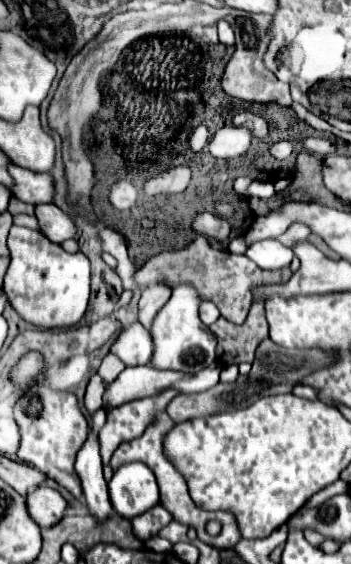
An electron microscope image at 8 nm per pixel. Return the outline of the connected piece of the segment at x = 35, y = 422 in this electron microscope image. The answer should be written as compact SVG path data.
M62 392L60 408L46 408L46 412L42 412L42 414L28 412L26 416L28 418L16 418L16 422L20 426L20 434L22 434L22 442L20 442L20 448L18 448L18 458L22 462L34 466L36 470L46 474L48 478L56 480L74 498L80 498L82 496L82 486L80 486L80 478L78 478L76 470L74 470L74 460L76 460L78 450L86 442L88 422L78 408L76 396L72 392Z

